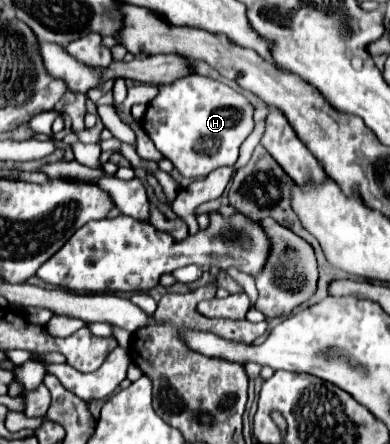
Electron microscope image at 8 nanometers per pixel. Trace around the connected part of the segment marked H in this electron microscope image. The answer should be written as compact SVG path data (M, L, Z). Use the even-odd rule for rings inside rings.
M198 74L182 76L172 84L162 84L158 96L148 104L142 118L144 130L154 146L186 178L204 178L214 168L234 166L238 148L254 130L252 104L234 88Z

